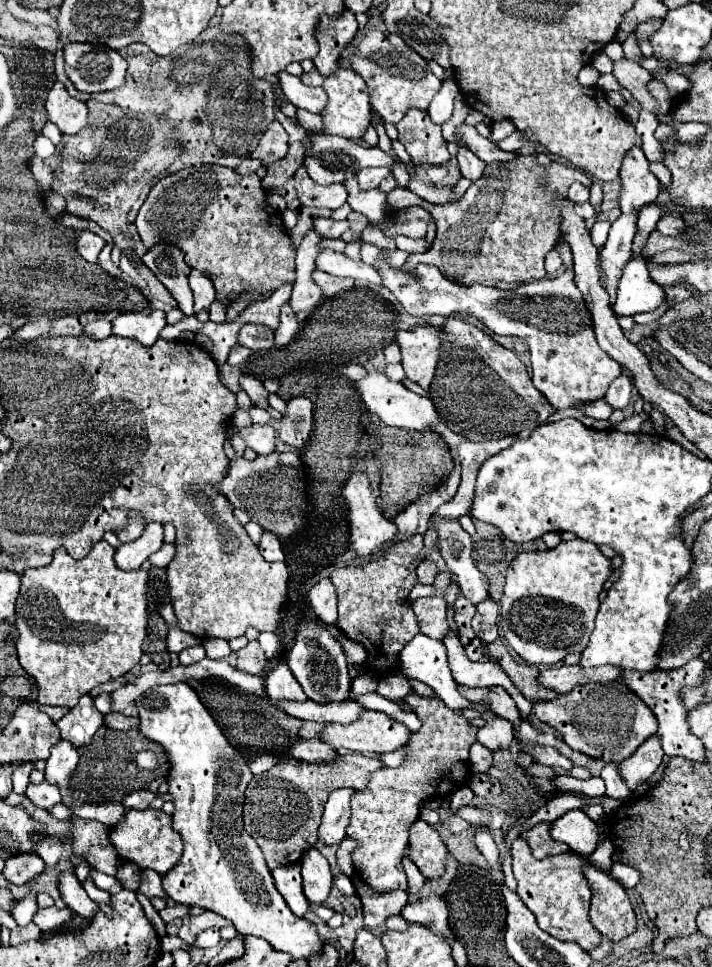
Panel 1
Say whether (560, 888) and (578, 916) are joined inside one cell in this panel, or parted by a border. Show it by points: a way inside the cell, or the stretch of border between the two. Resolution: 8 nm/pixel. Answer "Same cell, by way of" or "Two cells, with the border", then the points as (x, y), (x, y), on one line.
Same cell, by way of (573, 901)

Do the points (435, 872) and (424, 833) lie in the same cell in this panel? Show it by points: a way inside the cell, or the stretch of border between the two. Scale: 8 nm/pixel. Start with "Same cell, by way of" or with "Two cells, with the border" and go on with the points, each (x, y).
Same cell, by way of (434, 850)

